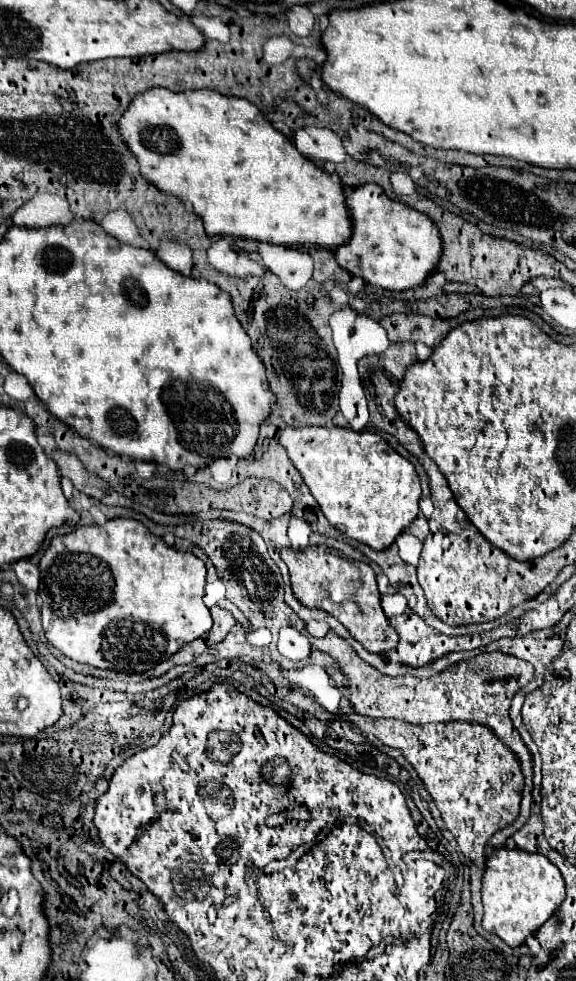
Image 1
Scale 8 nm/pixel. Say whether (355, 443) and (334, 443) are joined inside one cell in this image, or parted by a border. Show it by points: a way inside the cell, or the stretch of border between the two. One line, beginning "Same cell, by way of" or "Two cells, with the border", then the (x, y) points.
Same cell, by way of (344, 442)

